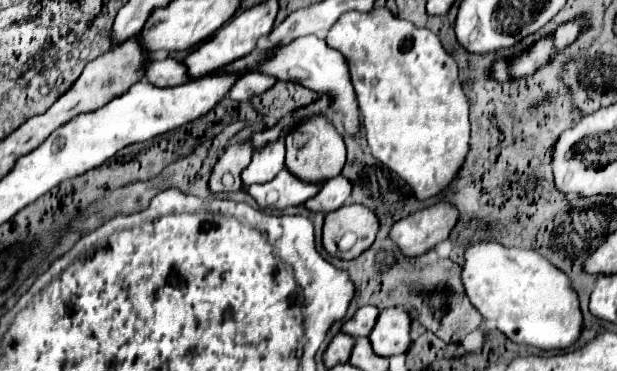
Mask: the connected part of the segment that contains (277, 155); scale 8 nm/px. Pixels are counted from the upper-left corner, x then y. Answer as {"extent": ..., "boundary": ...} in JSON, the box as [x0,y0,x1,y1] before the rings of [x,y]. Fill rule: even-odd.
{"extent":[242,140,286,186],"boundary":[[[282,140],[256,150],[252,156],[252,162],[242,172],[244,186],[250,186],[254,182],[268,182],[276,178],[276,174],[284,168],[284,154],[286,152],[284,152]]]}

